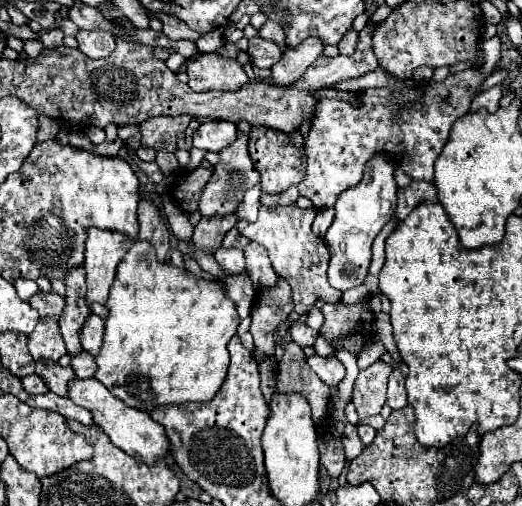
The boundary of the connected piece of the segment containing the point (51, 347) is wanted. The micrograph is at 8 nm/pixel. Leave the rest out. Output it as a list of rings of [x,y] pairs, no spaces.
[[[35,293],[29,299],[31,307],[39,311],[39,323],[29,335],[29,353],[33,355],[35,361],[39,359],[53,359],[59,361],[67,349],[63,343],[63,337],[59,333],[59,315],[65,307],[65,299],[55,293]]]

